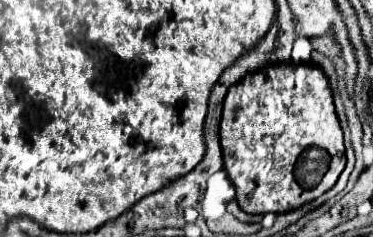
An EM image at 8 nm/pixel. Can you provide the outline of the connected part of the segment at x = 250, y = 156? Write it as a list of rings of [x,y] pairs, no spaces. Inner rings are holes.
[[[313,62],[267,64],[233,84],[225,96],[219,136],[225,170],[237,188],[237,202],[249,214],[279,214],[299,208],[327,192],[345,168],[343,130],[335,112],[331,82]],[[309,142],[329,146],[333,162],[313,190],[301,190],[293,182],[293,162]]]

